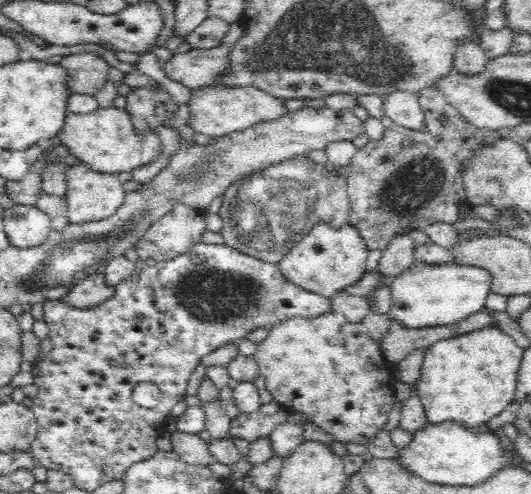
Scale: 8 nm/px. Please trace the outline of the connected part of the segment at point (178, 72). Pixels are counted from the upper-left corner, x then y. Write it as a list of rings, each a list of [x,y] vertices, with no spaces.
[[[223,44],[205,50],[192,48],[185,54],[174,54],[162,70],[171,80],[191,90],[213,85],[229,68],[230,50],[231,47]]]

